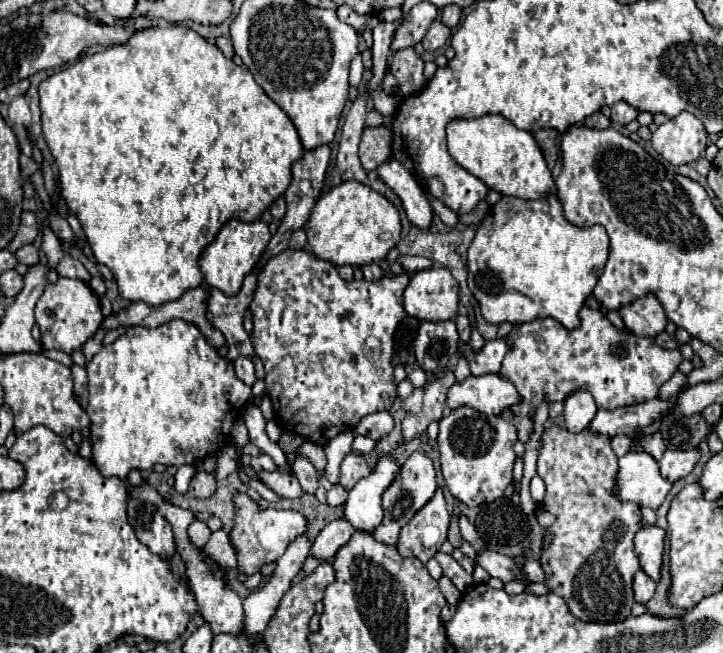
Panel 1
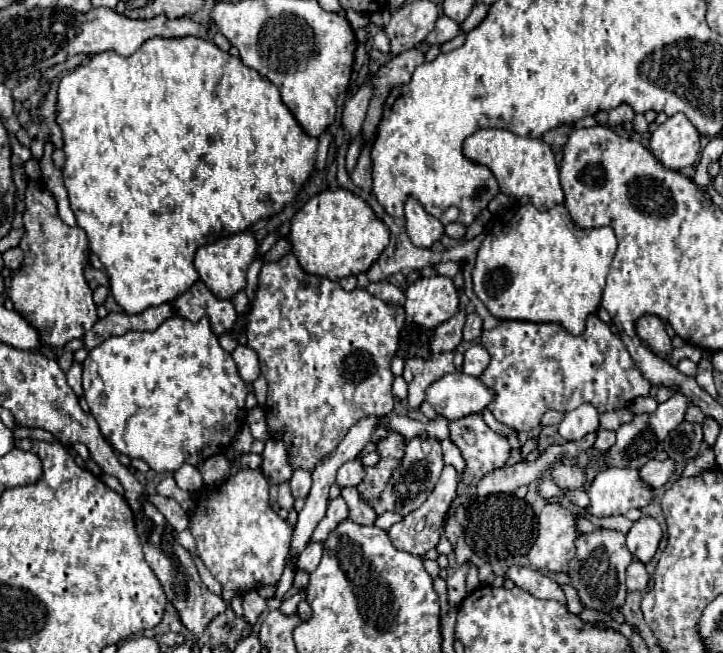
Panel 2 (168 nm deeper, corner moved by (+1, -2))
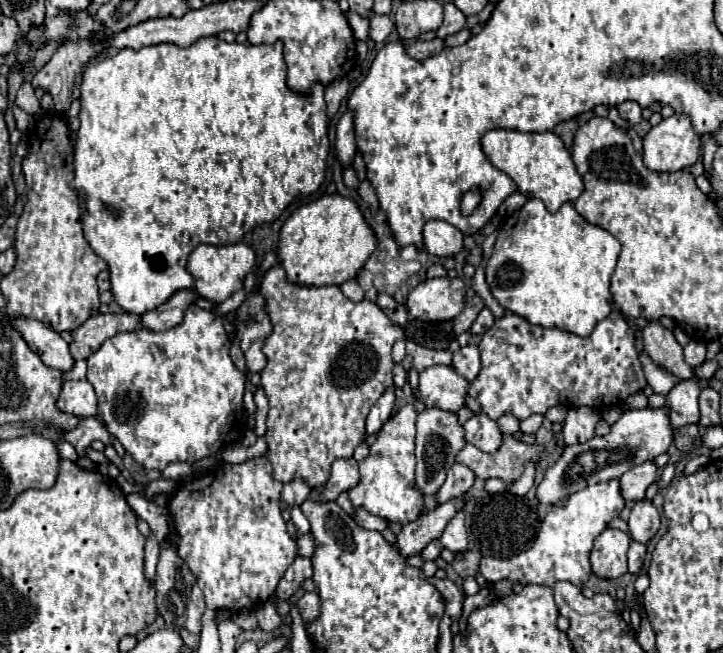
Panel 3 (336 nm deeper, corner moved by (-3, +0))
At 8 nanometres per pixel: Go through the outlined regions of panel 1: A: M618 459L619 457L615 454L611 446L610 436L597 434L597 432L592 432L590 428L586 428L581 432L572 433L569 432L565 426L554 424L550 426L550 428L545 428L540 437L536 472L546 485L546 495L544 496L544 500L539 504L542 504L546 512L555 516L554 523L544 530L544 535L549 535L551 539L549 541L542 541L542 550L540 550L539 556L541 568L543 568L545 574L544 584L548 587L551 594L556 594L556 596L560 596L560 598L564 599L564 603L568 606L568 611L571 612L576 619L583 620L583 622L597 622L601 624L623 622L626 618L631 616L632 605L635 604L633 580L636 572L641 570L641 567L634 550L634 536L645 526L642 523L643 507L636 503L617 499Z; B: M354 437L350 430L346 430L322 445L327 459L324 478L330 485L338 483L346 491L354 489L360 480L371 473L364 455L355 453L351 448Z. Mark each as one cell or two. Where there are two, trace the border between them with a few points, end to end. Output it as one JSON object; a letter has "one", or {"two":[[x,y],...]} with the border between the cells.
{"A":"one","B":{"two":[[352,451],[341,460],[338,482]]}}

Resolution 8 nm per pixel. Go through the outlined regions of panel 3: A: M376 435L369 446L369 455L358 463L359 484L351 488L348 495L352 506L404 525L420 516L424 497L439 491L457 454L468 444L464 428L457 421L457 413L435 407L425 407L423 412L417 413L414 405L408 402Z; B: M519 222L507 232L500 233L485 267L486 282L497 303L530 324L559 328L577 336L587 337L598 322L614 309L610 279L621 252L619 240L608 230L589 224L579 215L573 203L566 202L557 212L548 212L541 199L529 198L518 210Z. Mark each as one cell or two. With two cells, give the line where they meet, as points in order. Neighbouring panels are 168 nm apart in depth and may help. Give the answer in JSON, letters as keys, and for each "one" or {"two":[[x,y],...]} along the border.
{"A":{"two":[[418,413],[415,418],[415,435],[413,440],[415,467],[411,485],[423,497]]},"B":"one"}

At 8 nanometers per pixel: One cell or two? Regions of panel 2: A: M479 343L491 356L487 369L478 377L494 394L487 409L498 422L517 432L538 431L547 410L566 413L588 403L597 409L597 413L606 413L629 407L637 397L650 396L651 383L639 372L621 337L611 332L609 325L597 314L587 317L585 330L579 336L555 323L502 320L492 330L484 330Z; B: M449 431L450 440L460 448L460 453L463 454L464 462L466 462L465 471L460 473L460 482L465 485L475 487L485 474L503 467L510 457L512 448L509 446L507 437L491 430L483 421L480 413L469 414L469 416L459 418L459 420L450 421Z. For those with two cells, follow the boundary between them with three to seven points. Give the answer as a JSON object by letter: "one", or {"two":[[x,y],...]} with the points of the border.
{"A":"one","B":"one"}

